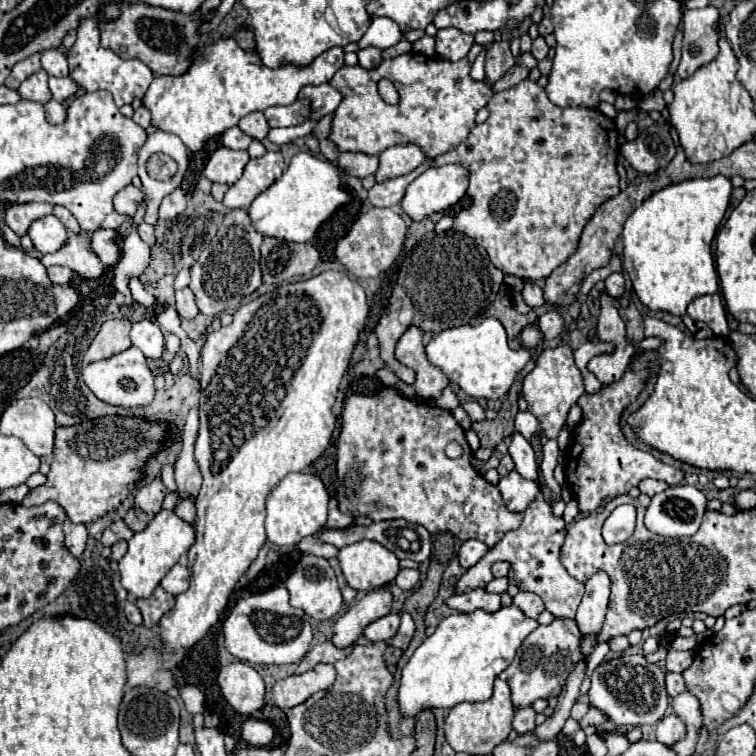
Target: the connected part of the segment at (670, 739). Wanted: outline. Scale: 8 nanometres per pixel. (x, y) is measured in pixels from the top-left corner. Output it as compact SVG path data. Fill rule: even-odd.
M671 714L671 716L665 716L665 718L657 724L657 732L655 732L655 734L657 734L657 740L659 740L661 744L673 746L673 744L677 744L679 740L685 738L687 728L685 728L683 720L679 720L675 714Z

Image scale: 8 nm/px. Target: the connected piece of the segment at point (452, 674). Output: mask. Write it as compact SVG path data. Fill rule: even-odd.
M515 604L495 612L475 610L471 614L451 614L415 650L403 668L399 688L399 708L403 716L415 716L423 708L453 708L461 702L489 700L495 678L513 662L523 640L539 624L527 618Z

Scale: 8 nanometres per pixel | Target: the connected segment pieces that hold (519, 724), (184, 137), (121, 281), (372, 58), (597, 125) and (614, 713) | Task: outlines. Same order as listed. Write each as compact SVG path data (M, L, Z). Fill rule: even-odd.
M533 706L517 708L515 718L513 718L513 728L515 728L515 732L519 732L519 734L533 732L533 730L535 730L535 716L537 716L537 712L533 710Z
M225 38L205 48L183 76L157 76L141 104L151 112L151 124L155 128L177 134L191 152L199 152L209 140L237 126L245 114L255 110L263 112L265 108L279 104L289 106L297 100L303 86L329 82L343 66L343 56L343 48L331 48L307 68L289 64L271 70L261 64L255 52L245 52L233 38Z
M144 198L141 206L137 209L137 212L133 216L133 226L131 234L123 240L123 246L121 246L121 258L119 262L115 264L115 278L113 278L113 286L119 294L123 294L125 297L125 304L131 306L133 300L131 300L131 294L129 294L129 288L127 288L127 282L131 276L139 276L147 264L149 264L149 244L143 242L141 237L137 233L137 226L143 221L147 206L147 199Z
M367 46L367 48L361 48L359 50L359 64L363 68L375 68L383 58L381 58L381 50L375 48L375 46Z
M529 78L509 90L493 94L487 110L489 118L475 126L455 150L437 156L433 166L461 162L471 172L467 188L471 204L455 216L453 228L483 246L489 260L503 270L503 274L537 282L547 278L573 254L581 232L595 210L619 194L619 176L615 170L619 154L617 130L599 110L555 106L549 102L545 90Z
M621 654L611 662L597 666L589 690L589 700L591 706L605 712L617 726L655 724L665 716L665 710L669 706L669 696L665 692L665 674L659 666L647 662L645 656Z

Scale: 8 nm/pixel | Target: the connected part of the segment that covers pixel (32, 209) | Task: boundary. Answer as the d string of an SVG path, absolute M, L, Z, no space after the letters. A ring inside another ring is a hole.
M31 202L31 204L15 204L15 206L7 206L5 210L5 224L21 238L27 236L29 226L37 220L43 218L45 214L51 214L53 206L51 204L39 204L39 202Z

